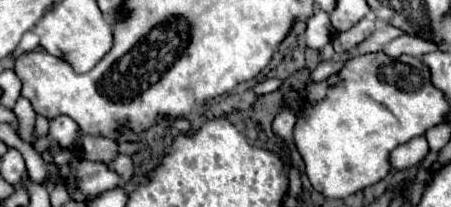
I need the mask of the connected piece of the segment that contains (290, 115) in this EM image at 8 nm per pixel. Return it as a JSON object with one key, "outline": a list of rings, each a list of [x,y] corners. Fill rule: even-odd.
{"outline":[[[282,111],[272,121],[274,135],[278,135],[286,143],[286,147],[292,145],[292,127],[294,127],[294,123],[296,123],[296,113],[294,111]]]}

